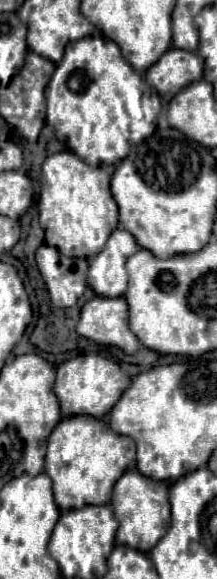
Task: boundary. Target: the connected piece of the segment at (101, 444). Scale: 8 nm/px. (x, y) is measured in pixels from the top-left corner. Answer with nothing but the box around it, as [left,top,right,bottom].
[45,415,135,509]

